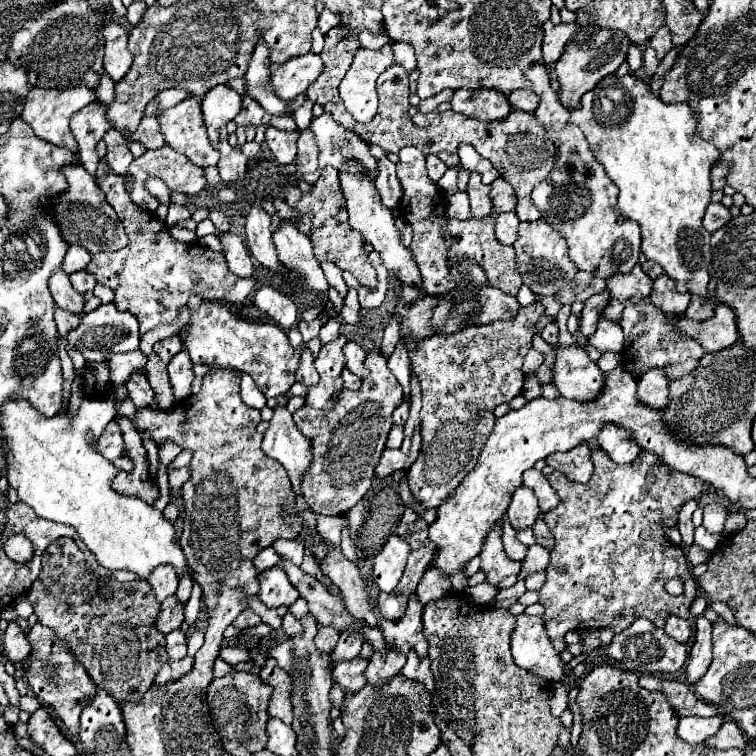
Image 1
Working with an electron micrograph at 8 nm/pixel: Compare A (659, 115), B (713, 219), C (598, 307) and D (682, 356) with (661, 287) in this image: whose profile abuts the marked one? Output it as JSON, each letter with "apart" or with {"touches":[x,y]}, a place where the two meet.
{"A":{"touches":[675,284]},"B":"apart","C":"apart","D":{"touches":[658,308]}}

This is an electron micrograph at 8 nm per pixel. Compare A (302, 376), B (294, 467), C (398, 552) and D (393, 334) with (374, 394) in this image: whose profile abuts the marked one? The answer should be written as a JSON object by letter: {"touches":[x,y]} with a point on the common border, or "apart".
{"A":"apart","B":{"touches":[310,448]},"C":"apart","D":{"touches":[382,355]}}

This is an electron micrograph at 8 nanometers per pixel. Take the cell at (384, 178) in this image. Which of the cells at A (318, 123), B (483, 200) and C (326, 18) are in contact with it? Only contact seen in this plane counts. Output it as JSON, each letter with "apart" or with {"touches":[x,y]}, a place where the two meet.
{"A":{"touches":[378,170]},"B":"apart","C":"apart"}

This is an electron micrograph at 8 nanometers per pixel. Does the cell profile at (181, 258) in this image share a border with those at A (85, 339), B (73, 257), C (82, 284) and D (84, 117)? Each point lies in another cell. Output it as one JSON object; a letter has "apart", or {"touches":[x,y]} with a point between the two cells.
{"A":{"touches":[132,314]},"B":{"touches":[88,261]},"C":{"touches":[91,275]},"D":{"touches":[97,169]}}

